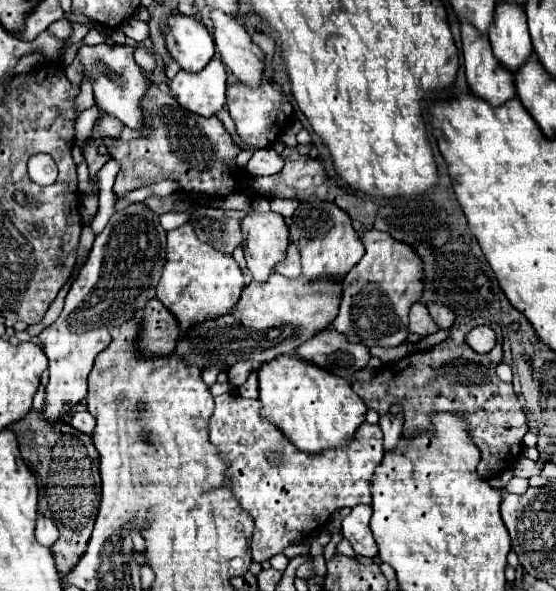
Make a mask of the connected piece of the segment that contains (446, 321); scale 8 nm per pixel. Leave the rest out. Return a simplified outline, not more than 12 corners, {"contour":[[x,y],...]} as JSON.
{"contour":[[427,304],[431,318],[449,328],[455,314],[443,304]]}

